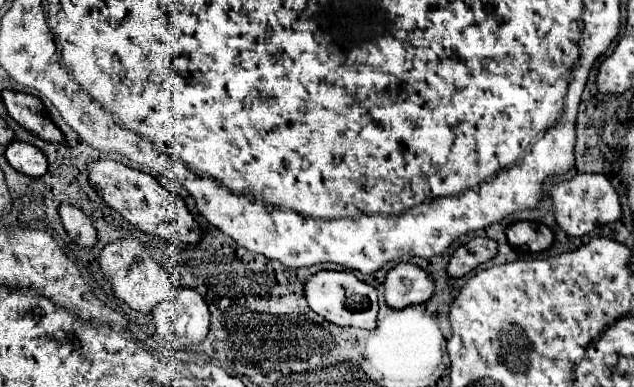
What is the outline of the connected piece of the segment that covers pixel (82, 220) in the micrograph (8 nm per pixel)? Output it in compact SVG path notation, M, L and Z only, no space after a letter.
M61 205L59 215L67 235L73 239L75 245L91 249L97 243L97 231L91 225L91 219L85 213L81 213L81 209L73 205Z

